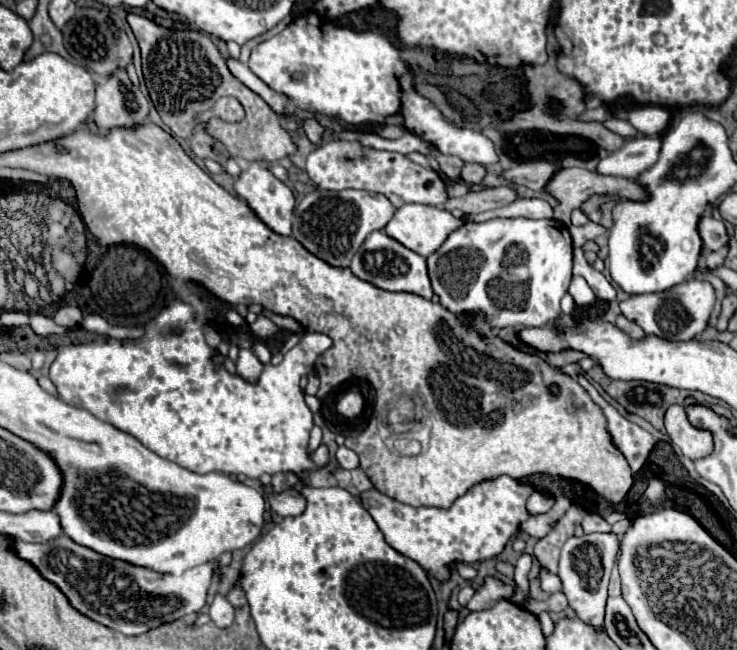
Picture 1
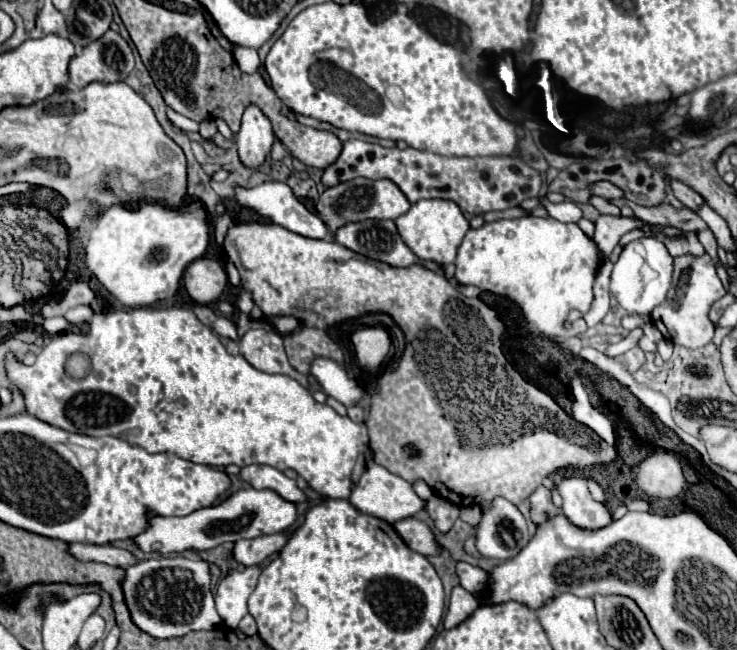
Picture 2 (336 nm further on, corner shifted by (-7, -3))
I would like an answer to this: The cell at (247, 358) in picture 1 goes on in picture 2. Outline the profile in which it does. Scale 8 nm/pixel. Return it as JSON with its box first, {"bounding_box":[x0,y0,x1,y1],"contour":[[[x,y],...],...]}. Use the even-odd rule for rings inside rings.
{"bounding_box":[211,316,239,340],"contour":[[[217,316],[217,320],[213,322],[211,328],[213,328],[219,336],[227,336],[227,338],[231,338],[231,340],[239,340],[237,328],[235,328],[233,320],[229,320],[229,318],[225,318],[225,316]]]}

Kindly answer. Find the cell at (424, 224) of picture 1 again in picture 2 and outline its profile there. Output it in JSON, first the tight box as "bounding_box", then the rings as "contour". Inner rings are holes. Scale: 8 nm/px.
{"bounding_box":[395,200,469,264],"contour":[[[419,200],[415,202],[409,212],[399,216],[395,220],[399,236],[403,242],[413,250],[413,254],[421,260],[433,260],[437,264],[451,264],[457,256],[457,248],[461,246],[461,240],[465,238],[469,226],[469,220],[463,216],[463,212],[453,204],[451,200]]]}

